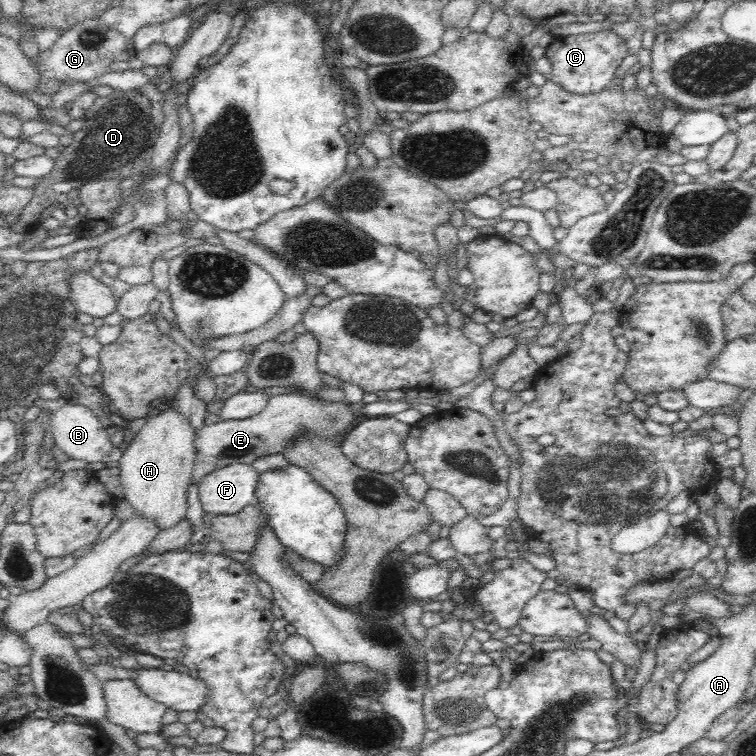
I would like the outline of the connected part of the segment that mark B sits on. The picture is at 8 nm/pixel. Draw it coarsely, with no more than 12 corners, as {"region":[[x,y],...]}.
{"region":[[67,402],[47,427],[68,459],[116,462],[109,442],[89,407]]}

